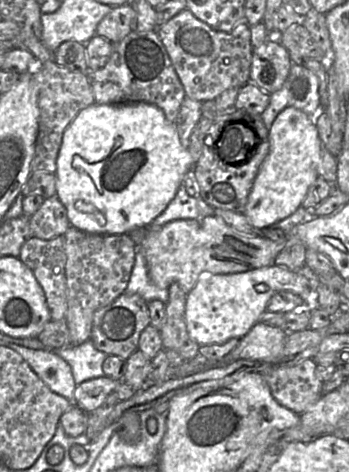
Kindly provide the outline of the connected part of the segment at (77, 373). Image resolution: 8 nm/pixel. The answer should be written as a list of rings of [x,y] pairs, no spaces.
[[[90,340],[78,346],[51,349],[51,351],[70,365],[76,385],[104,376],[103,362],[108,355],[98,350]]]

